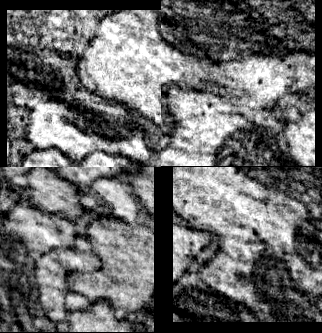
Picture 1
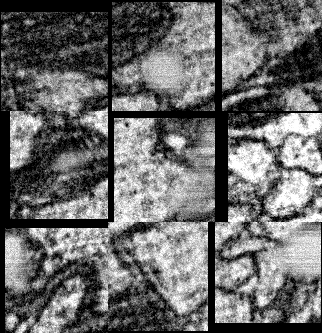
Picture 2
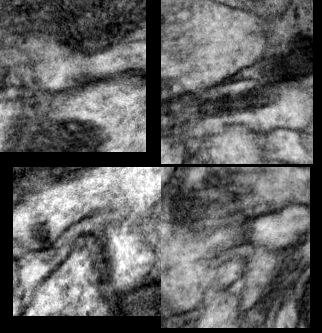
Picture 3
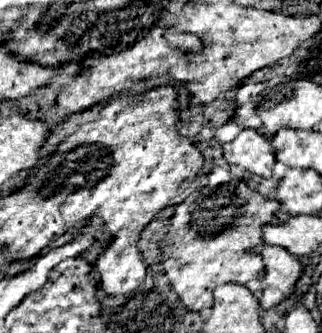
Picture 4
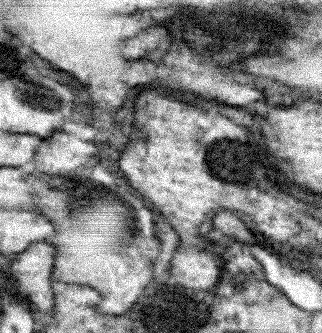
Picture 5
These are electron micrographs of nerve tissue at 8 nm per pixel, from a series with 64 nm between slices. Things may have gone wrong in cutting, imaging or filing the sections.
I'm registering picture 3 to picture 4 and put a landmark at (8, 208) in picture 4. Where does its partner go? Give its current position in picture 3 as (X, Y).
(22, 190)

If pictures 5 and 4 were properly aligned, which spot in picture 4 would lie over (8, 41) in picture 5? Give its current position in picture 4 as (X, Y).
(321, 43)

